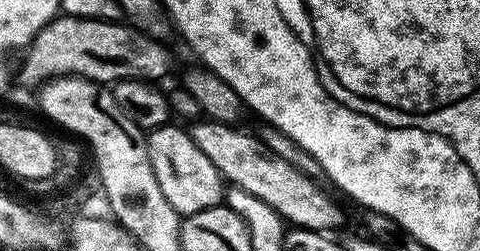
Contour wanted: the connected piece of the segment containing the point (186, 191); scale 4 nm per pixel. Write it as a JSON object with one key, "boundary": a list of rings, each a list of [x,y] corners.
{"boundary":[[[166,124],[148,131],[147,134],[147,152],[151,156],[151,168],[155,168],[155,180],[159,180],[159,188],[163,196],[167,196],[167,204],[175,208],[179,215],[194,214],[203,212],[203,208],[220,206],[223,202],[223,179],[221,173],[207,160],[207,155],[195,145],[195,140],[191,140],[188,129]]]}

